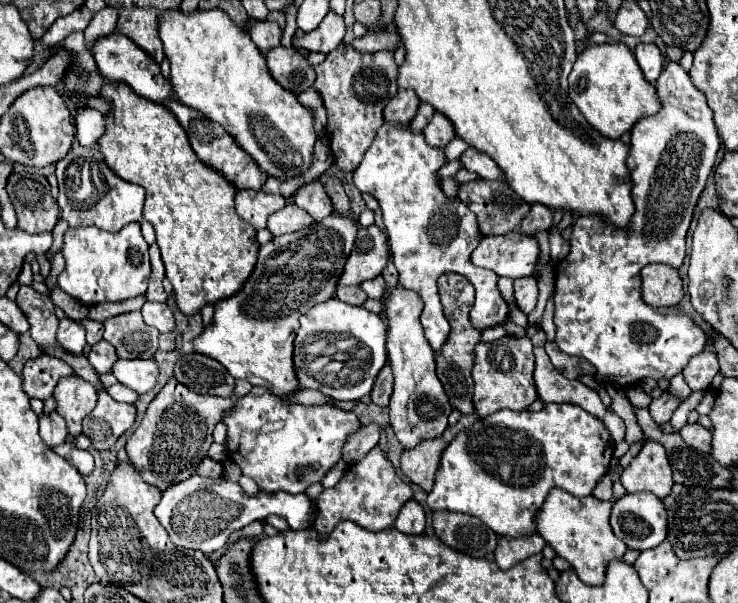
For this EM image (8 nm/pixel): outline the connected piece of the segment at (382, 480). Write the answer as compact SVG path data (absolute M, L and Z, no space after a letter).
M379 446L371 448L363 460L349 466L343 478L337 482L337 486L323 490L313 504L317 506L317 518L313 522L313 528L319 532L319 538L327 538L329 532L343 520L351 520L359 524L365 530L379 532L385 528L391 528L395 524L395 518L401 510L401 506L413 498L411 486L405 484L389 458L381 452Z

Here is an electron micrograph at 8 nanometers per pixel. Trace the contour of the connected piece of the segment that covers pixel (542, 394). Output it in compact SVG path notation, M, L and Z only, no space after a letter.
M535 348L535 388L539 394L539 400L543 402L573 402L587 410L589 414L603 420L607 408L603 406L599 394L587 386L583 386L579 380L569 380L561 376L547 352L543 348Z

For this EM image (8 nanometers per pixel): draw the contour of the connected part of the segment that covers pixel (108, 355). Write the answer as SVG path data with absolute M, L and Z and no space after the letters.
M101 340L101 342L97 342L95 346L91 346L91 352L87 354L87 360L91 362L91 366L93 366L99 374L105 374L105 372L109 372L109 368L115 364L117 354L115 354L113 346L111 346L107 340Z

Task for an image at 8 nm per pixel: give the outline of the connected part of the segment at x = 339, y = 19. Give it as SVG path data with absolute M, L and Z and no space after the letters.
M329 12L315 30L311 30L311 32L303 34L303 38L299 38L299 44L303 48L309 48L311 52L327 54L333 48L337 48L337 44L341 44L343 36L345 36L345 28L347 26L345 26L343 16Z

